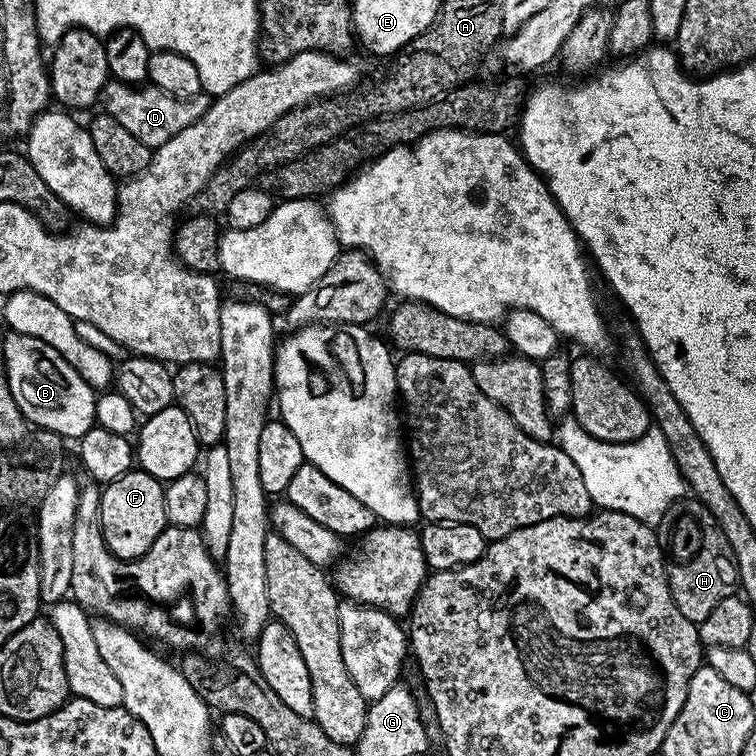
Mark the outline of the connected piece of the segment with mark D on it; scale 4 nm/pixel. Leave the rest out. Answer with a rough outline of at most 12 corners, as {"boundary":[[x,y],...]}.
{"boundary":[[108,82],[103,111],[153,150],[210,108],[155,86]]}

